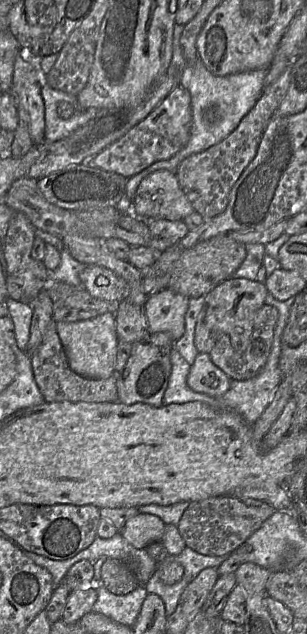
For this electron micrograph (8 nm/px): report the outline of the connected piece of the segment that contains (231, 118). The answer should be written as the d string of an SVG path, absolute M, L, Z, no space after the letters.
M199 56L195 63L185 65L180 86L188 90L191 98L192 124L189 141L182 150L171 158L158 160L136 175L131 176L125 187L126 202L133 198L142 179L152 172L163 169L175 172L178 165L186 157L204 151L225 139L262 95L266 72L267 69L256 69L219 76L209 72Z

